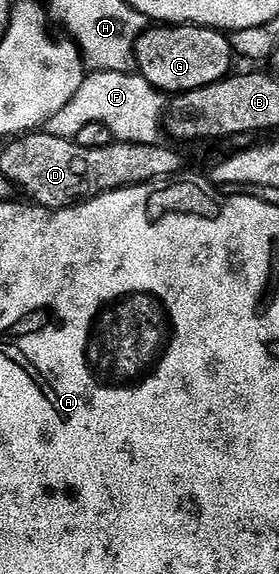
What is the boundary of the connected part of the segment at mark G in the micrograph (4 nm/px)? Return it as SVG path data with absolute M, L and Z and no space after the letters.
M162 24L147 27L142 37L136 42L134 63L137 75L144 77L157 91L163 94L177 94L200 90L204 86L212 86L231 75L230 68L236 63L230 38L225 31L217 28L203 28L200 24Z

